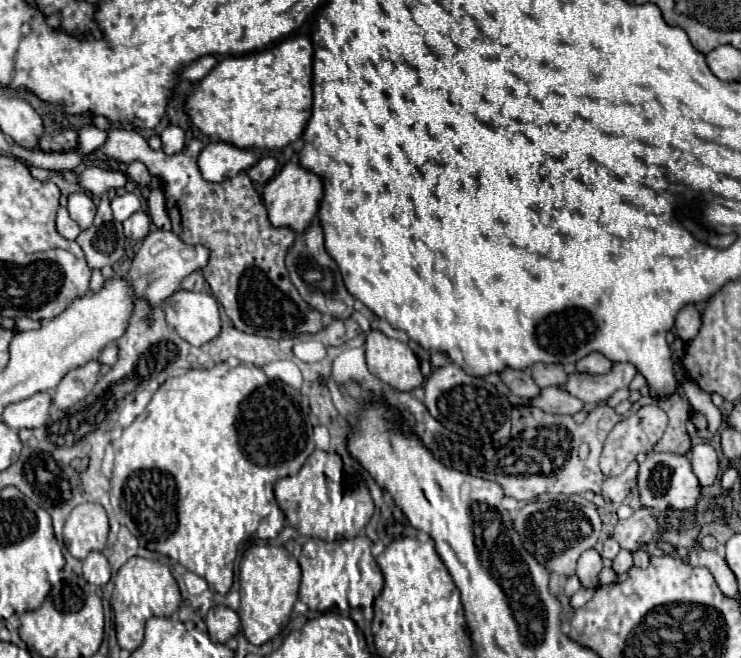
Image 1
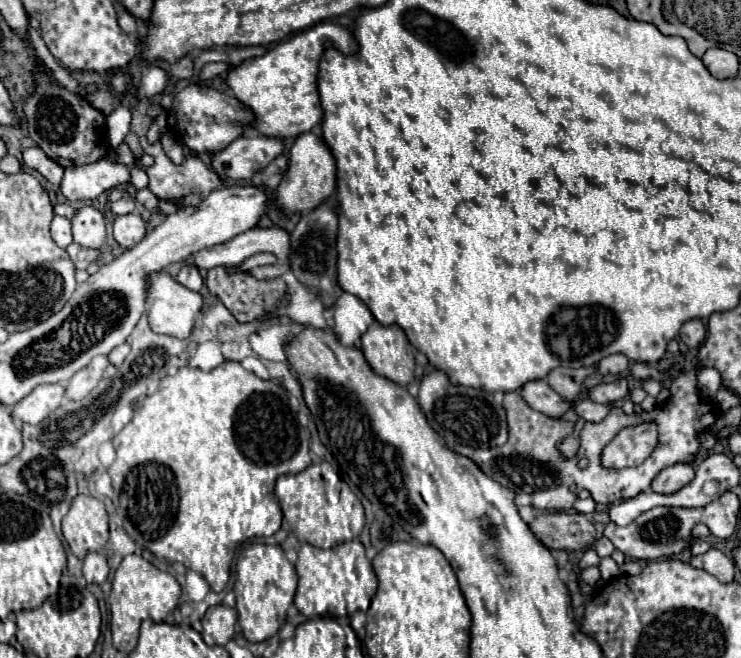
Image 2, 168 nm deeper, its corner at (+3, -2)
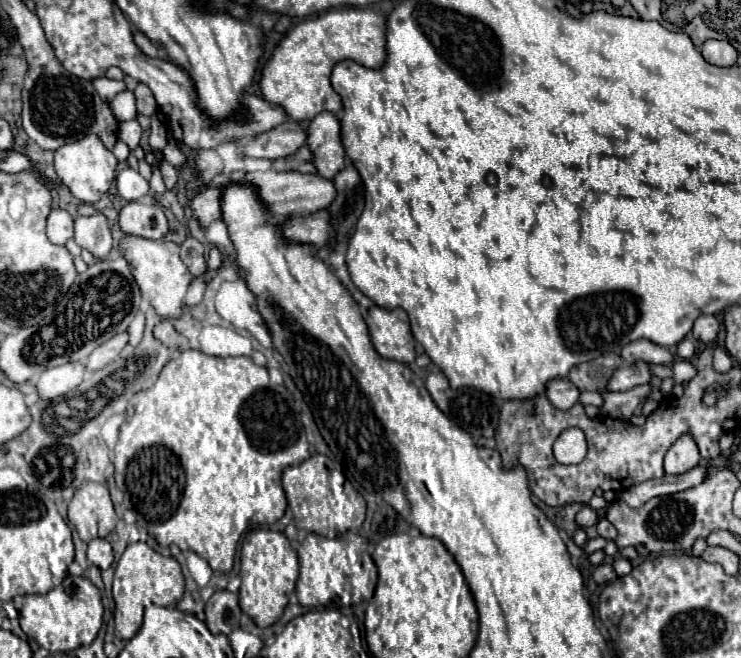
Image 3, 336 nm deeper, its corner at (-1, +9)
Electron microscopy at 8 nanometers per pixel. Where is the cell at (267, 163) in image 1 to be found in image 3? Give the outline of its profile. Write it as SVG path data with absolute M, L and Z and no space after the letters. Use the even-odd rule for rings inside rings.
M309 147L299 149L295 155L285 159L291 171L299 171L299 173L317 173L315 165L313 165L313 153Z

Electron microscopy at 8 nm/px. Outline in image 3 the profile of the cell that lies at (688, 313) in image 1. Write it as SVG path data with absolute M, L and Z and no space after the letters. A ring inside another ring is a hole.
M701 315L693 325L693 333L719 333L719 327L715 315Z

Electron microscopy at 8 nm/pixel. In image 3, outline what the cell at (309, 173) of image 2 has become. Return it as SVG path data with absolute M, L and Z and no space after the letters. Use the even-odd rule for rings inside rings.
M319 113L307 129L307 145L315 155L319 175L333 179L345 167L345 147L341 141L341 121L329 113Z

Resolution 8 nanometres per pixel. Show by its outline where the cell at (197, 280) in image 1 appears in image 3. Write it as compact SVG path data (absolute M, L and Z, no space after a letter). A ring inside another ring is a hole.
M187 237L181 243L181 261L193 277L199 277L205 273L205 255L203 253L205 253L203 245L193 237Z

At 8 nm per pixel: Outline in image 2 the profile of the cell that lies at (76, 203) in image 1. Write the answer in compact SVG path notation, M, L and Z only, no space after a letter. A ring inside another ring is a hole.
M81 206L73 220L73 240L87 248L101 248L105 244L105 218L93 206Z

